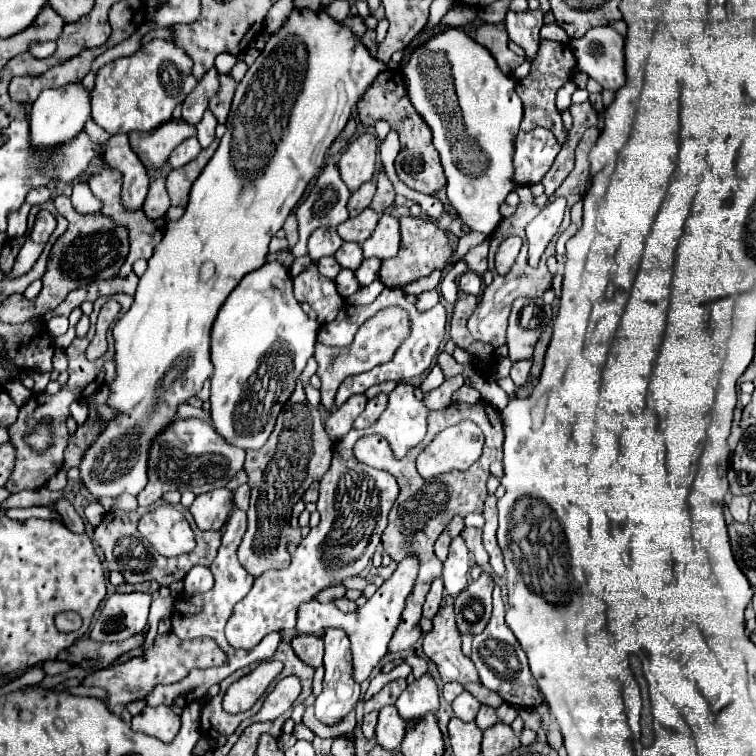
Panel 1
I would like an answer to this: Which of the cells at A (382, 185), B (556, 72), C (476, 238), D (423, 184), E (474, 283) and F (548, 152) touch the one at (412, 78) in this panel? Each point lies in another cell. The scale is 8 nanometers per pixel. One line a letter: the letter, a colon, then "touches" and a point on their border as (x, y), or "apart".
A: apart
B: touches (521, 103)
C: touches (479, 231)
D: touches (425, 123)
E: apart
F: touches (512, 158)

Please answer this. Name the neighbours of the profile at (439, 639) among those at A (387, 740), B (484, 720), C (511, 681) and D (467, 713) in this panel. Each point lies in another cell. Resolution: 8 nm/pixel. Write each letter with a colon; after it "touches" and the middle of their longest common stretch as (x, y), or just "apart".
A: apart
B: touches (489, 705)
C: touches (483, 683)
D: touches (473, 696)

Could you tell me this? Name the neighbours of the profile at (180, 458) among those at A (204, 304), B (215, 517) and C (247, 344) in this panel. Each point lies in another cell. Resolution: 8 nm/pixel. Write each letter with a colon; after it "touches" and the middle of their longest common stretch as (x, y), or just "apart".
A: touches (148, 455)
B: touches (211, 489)
C: touches (225, 439)

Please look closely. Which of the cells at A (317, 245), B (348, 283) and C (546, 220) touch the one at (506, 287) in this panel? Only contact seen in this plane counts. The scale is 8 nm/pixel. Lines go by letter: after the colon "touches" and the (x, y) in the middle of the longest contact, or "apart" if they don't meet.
A: apart
B: apart
C: touches (528, 251)

